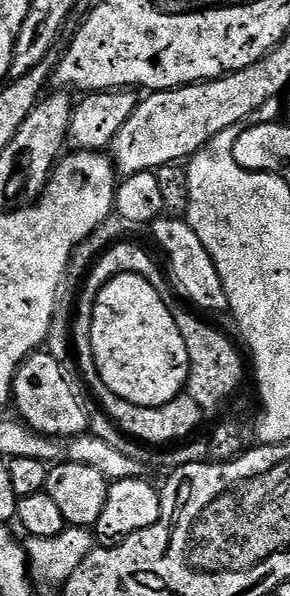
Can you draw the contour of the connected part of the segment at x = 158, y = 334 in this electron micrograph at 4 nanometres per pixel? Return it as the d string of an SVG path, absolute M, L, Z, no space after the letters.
M145 274L117 275L93 300L94 316L90 319L90 351L94 354L94 367L102 378L105 390L132 405L159 407L186 391L189 377L189 355L184 338L180 335L168 306L160 299Z

